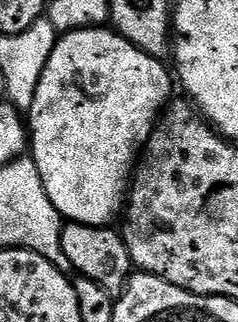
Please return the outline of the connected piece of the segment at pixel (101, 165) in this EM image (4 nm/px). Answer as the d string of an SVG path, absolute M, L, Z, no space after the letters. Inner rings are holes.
M107 26L82 28L56 39L29 113L29 152L64 221L102 228L124 211L137 161L173 96L173 76L163 63L160 57L145 54Z

